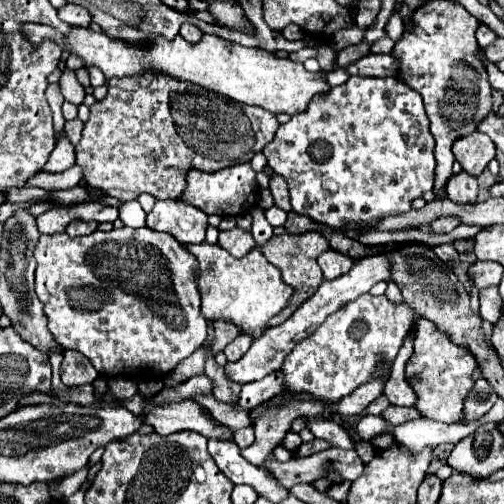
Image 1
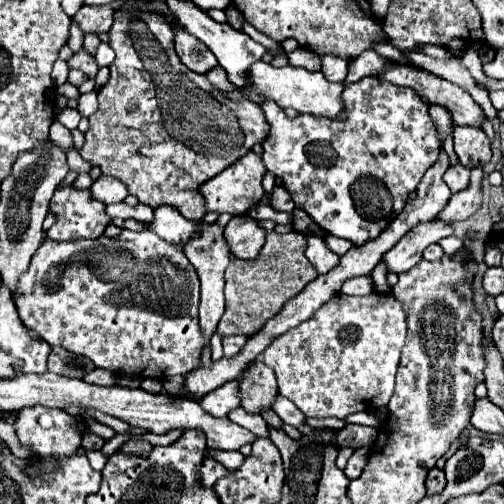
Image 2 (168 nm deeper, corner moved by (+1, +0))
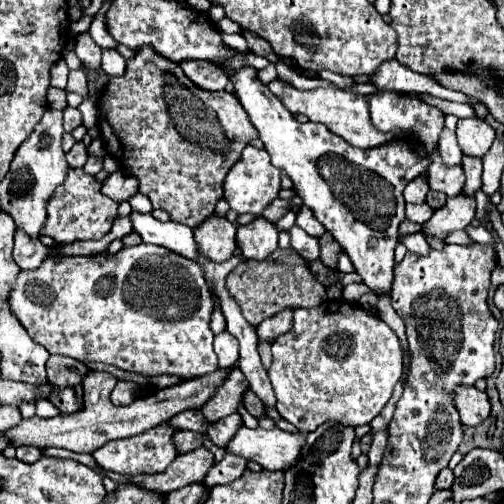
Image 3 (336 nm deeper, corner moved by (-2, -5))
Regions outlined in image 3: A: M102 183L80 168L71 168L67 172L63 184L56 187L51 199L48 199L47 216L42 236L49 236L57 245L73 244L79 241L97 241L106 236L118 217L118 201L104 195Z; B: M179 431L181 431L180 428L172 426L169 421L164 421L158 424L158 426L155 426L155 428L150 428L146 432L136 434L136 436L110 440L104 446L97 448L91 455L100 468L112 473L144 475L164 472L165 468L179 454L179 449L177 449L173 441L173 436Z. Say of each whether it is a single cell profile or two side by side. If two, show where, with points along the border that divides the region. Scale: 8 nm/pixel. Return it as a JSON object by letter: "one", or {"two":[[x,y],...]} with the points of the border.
{"A":"one","B":"one"}

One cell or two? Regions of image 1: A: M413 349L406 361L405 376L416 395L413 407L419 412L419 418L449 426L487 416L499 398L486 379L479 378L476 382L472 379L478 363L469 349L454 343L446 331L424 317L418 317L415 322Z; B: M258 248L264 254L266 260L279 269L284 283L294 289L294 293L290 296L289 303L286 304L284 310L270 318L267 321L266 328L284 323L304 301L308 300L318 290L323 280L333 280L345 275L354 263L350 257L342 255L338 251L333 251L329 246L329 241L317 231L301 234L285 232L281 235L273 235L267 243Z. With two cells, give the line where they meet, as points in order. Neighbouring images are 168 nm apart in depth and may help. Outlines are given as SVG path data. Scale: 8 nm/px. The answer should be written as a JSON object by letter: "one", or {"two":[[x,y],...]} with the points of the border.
{"A":{"two":[[475,382],[464,401],[464,419]]},"B":{"two":[[330,247],[324,250],[316,260],[323,279]]}}

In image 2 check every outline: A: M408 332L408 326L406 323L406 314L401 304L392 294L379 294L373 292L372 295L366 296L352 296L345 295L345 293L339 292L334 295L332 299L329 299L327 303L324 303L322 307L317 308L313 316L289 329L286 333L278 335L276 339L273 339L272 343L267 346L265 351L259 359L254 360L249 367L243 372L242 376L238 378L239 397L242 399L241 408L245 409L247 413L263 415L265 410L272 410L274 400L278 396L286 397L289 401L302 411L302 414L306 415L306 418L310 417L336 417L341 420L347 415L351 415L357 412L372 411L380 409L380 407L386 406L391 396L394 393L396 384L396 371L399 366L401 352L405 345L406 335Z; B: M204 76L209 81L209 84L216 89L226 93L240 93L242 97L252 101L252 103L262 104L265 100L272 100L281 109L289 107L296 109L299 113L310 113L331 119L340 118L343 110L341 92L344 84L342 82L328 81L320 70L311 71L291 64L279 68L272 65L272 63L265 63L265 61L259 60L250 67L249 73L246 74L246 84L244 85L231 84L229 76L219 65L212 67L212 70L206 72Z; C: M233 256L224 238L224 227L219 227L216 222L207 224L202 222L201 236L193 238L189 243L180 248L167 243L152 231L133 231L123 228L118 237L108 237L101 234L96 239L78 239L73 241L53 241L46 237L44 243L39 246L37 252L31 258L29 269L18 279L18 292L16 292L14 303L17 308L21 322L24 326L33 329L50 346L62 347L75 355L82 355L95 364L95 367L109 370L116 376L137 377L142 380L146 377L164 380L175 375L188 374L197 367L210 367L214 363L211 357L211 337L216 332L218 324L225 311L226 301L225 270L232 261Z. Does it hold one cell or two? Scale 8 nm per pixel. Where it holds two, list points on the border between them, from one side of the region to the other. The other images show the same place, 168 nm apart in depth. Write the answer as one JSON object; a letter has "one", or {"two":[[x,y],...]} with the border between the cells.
{"A":{"two":[[259,358],[272,370],[280,395]]},"B":"one","C":{"two":[[182,248],[199,279],[197,318],[200,334],[205,341],[199,355],[200,365]]}}

